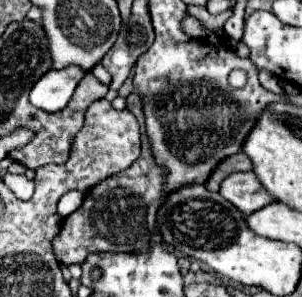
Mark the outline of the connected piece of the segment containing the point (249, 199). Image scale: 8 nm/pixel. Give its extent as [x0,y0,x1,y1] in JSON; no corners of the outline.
[221,172,277,214]

